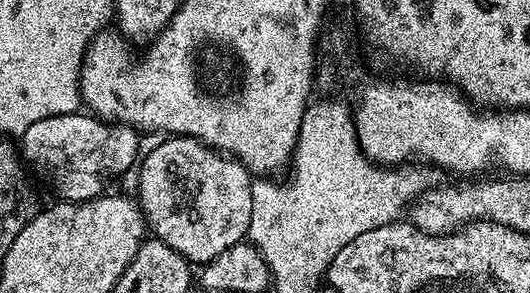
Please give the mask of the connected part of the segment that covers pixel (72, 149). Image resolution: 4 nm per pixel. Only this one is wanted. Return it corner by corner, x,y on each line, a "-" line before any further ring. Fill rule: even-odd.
80,111
33,123
20,136
19,150
30,166
49,177
60,200
81,202
102,196
113,177
120,178
139,158
139,138
138,130
130,125
106,122

